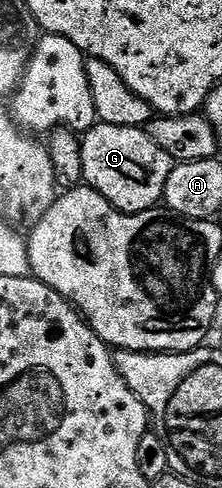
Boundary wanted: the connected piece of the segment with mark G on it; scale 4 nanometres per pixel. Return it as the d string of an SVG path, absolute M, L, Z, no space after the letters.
M97 123L83 134L80 145L80 169L84 172L83 184L89 189L98 191L114 208L123 213L141 213L147 209L157 208L161 204L166 179L170 179L170 171L174 164L172 157L143 128L118 127Z

